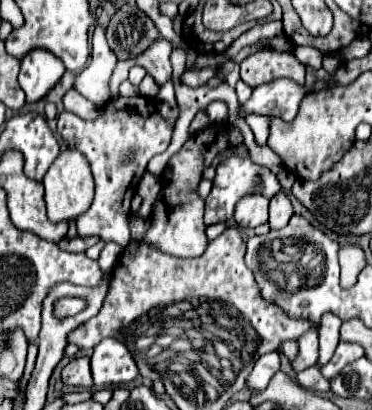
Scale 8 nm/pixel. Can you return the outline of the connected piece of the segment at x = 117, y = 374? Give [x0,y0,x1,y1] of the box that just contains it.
[90,339,138,387]

